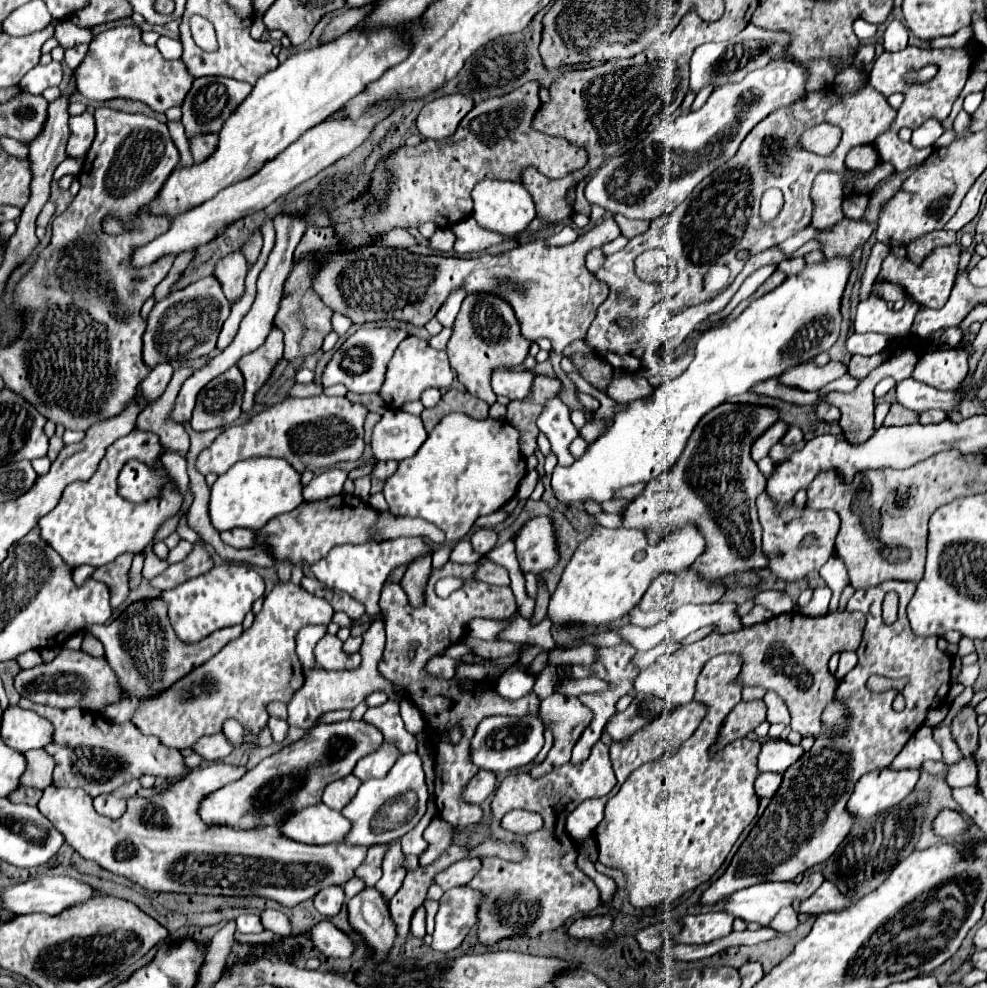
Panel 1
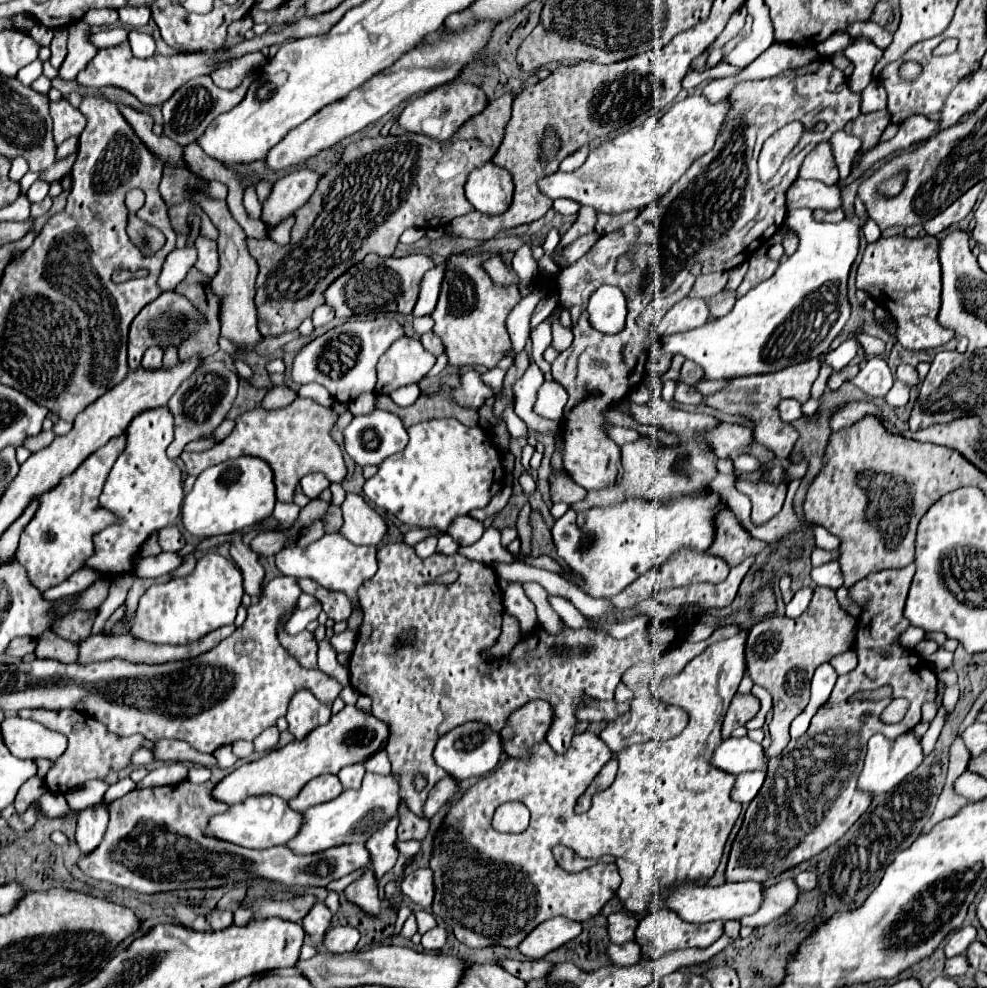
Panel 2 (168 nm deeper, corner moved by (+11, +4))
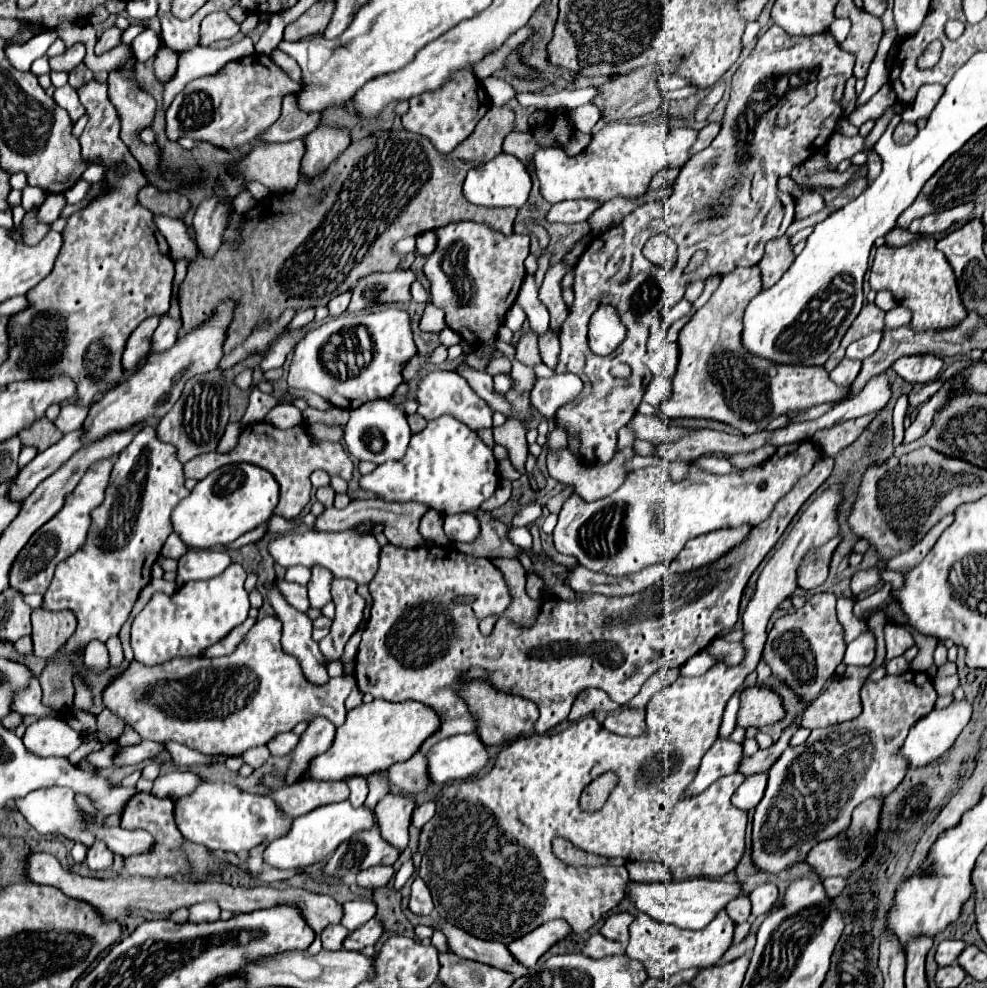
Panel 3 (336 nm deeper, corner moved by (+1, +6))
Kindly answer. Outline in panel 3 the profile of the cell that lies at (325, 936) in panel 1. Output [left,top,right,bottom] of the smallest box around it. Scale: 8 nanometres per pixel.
[343,918,383,952]

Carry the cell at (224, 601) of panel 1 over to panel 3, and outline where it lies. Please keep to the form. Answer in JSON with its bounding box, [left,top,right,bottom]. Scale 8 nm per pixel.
[131,564,249,666]

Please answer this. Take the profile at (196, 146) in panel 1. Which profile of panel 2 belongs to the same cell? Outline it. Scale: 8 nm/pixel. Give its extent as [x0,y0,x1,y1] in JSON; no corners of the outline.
[183,142,265,238]

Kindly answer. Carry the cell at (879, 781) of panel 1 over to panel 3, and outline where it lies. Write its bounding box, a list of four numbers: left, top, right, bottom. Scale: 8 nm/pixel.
[901,700,971,768]

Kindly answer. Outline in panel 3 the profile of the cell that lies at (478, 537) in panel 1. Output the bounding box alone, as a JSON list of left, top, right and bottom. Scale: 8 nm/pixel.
[443,512,479,542]

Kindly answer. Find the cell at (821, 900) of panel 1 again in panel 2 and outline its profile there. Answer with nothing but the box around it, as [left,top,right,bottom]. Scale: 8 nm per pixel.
[741,880,799,928]

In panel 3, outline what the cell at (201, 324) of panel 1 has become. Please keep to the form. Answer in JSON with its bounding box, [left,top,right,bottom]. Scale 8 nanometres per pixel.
[123,316,159,370]

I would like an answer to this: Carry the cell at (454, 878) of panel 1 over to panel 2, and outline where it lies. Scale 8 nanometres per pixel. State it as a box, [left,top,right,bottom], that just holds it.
[401,868,433,912]

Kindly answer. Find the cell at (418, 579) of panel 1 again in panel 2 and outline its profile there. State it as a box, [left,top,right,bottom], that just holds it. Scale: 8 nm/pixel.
[405,528,435,546]

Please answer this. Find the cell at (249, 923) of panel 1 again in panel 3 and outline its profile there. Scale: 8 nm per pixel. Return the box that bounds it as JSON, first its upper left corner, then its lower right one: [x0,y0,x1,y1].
[187,902,219,922]

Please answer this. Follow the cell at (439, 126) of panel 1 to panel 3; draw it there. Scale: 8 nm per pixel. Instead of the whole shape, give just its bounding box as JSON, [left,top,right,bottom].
[401,68,487,154]

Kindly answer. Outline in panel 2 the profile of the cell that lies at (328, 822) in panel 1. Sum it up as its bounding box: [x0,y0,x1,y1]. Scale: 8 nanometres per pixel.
[207,796,301,848]

